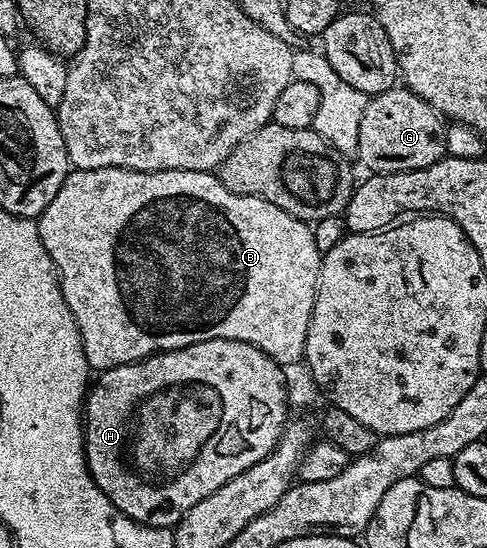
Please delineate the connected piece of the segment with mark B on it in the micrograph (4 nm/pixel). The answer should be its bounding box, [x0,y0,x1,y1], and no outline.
[36,166,322,371]

